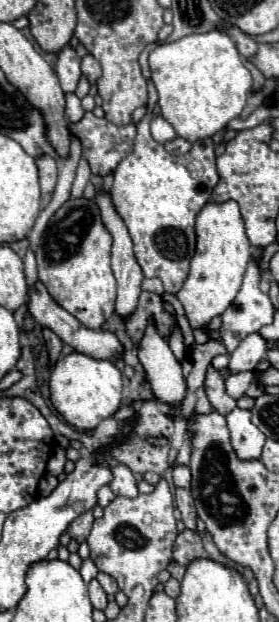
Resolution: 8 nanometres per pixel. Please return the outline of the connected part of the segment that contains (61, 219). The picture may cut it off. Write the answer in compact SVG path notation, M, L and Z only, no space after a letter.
M69 198L49 220L41 244L35 252L37 266L39 266L39 280L47 286L49 294L57 300L59 306L63 306L67 312L71 312L83 326L99 330L103 322L113 314L115 310L115 276L111 270L111 234L105 228L101 220L101 212L97 208L97 202L93 198Z

